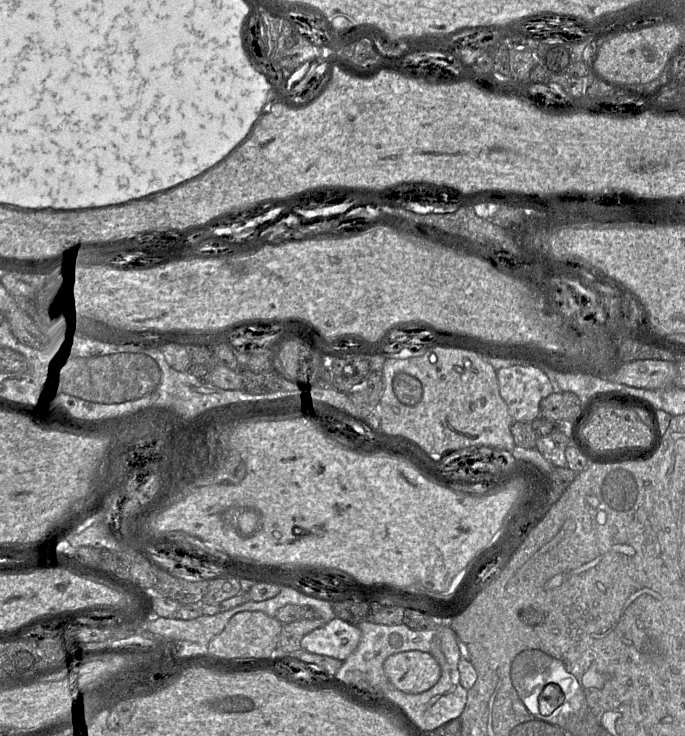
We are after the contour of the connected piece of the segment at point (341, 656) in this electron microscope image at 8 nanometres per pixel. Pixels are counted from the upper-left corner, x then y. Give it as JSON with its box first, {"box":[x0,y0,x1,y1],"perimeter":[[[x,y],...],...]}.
{"box":[301,617,361,661],"perimeter":[[[336,617],[305,635],[301,640],[301,648],[310,653],[345,661],[355,651],[360,640],[361,631],[357,625]]]}

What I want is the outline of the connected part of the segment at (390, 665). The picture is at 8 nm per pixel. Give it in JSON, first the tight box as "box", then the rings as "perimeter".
{"box":[384,650,441,694],"perimeter":[[[410,650],[389,656],[384,672],[393,686],[407,694],[431,689],[440,679],[441,669],[430,652]]]}

